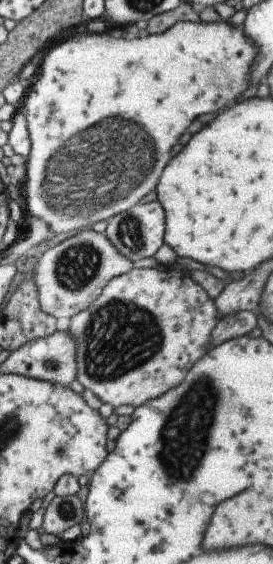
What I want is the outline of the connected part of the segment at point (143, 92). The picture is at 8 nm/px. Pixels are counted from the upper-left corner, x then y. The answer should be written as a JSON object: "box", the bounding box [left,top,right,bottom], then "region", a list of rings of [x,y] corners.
{"box":[19,20,256,236],"region":[[[226,20],[212,22],[176,22],[170,30],[158,34],[158,36],[144,36],[140,38],[114,38],[116,33],[109,34],[76,34],[72,38],[66,38],[46,52],[40,62],[40,67],[26,84],[24,95],[19,107],[24,112],[26,130],[30,140],[30,148],[25,159],[25,179],[22,182],[22,196],[25,196],[26,216],[30,220],[42,220],[52,236],[62,236],[74,230],[76,218],[82,220],[82,229],[90,229],[90,226],[98,220],[107,220],[112,215],[124,212],[132,208],[142,196],[146,196],[150,190],[155,190],[156,183],[163,168],[170,160],[170,150],[178,142],[178,138],[184,134],[184,130],[190,126],[190,122],[200,114],[210,114],[226,106],[228,101],[235,101],[250,86],[248,72],[250,64],[256,56],[256,46],[250,38],[244,36],[244,30],[239,24],[231,25]]]}

